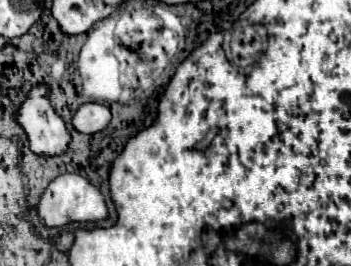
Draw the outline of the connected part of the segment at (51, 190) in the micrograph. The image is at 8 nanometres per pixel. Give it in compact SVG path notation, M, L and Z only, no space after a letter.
M72 172L60 174L48 184L44 194L40 196L36 210L48 228L64 226L70 222L98 222L108 216L106 202L102 198L100 190L94 184L90 184L86 178L82 178L80 174L72 174Z

